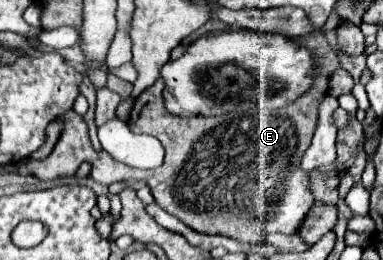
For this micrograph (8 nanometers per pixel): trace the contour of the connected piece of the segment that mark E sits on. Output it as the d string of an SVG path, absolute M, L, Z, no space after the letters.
M310 32L292 40L300 46L304 44L314 54L314 84L296 102L272 114L184 118L166 110L162 78L146 88L134 100L128 126L132 132L150 134L162 142L166 156L160 168L146 172L138 168L124 168L122 162L114 160L104 150L96 152L90 144L86 124L78 122L78 114L74 110L68 110L62 114L62 132L52 154L44 160L20 162L16 172L20 176L52 180L62 174L74 174L78 166L88 160L92 164L92 178L100 184L110 186L118 180L146 180L156 204L196 232L226 234L240 242L260 242L268 232L294 234L314 202L306 184L306 172L300 170L300 160L312 142L318 122L318 100L328 90L328 76L336 70L338 58L322 32Z

